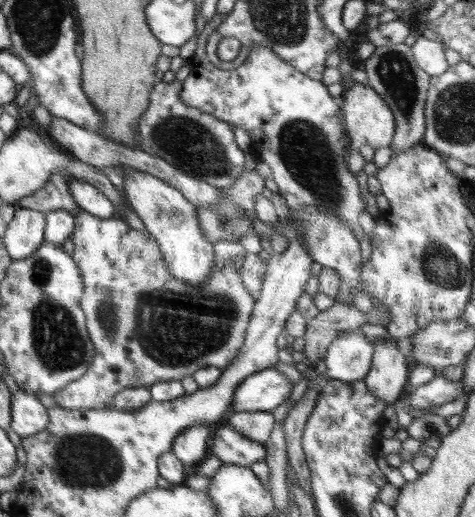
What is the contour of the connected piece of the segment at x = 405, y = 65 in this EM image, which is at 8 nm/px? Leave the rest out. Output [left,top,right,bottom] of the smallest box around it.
[364,42,431,154]

